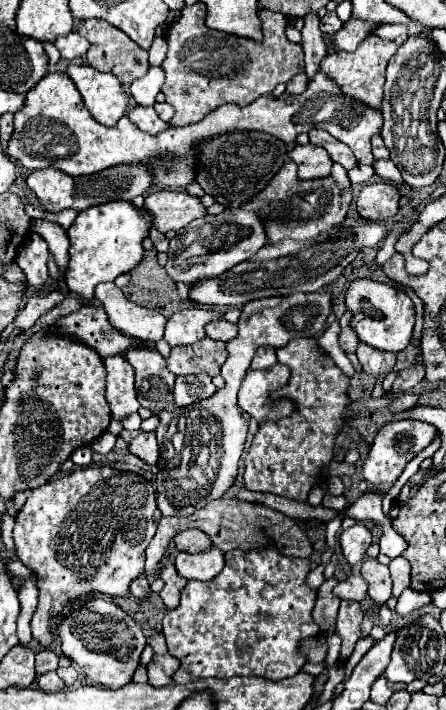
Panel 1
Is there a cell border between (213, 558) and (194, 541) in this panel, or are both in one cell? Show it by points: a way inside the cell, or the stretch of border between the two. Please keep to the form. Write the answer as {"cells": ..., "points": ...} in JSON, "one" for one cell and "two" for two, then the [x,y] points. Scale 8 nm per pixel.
{"cells":"two","points":[[180,551],[185,551],[186,553],[201,553],[202,551],[208,550],[211,546],[213,546]]}

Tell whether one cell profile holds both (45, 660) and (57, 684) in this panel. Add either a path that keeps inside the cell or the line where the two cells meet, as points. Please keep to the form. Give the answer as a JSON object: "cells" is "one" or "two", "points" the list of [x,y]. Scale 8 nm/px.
{"cells":"two","points":[[37,676],[44,675],[44,673],[49,673],[53,670],[57,670]]}

